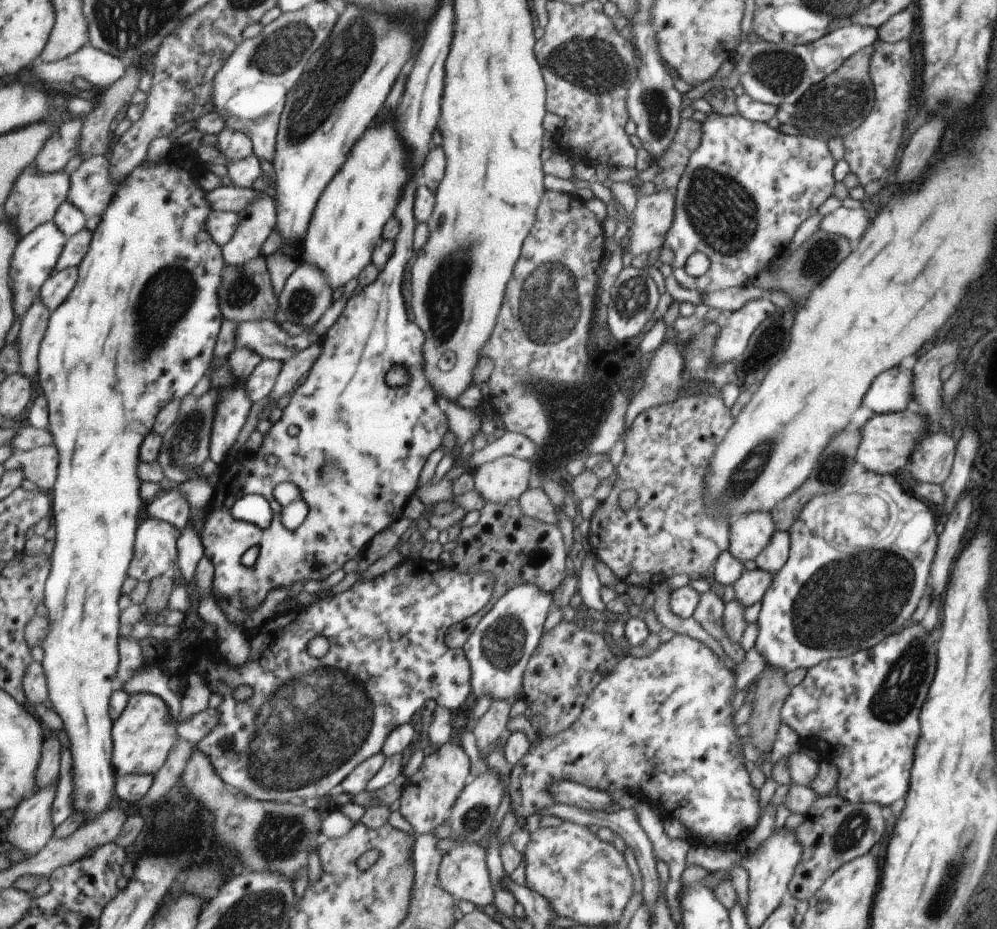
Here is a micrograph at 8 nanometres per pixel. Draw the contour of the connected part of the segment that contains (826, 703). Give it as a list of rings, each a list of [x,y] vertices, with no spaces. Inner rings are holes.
[[[920,624],[910,628],[906,625],[868,650],[818,663],[807,669],[806,676],[791,687],[780,713],[782,724],[797,730],[806,737],[806,742],[814,742],[814,746],[826,750],[826,758],[833,758],[832,763],[840,770],[836,786],[841,798],[852,804],[876,802],[892,808],[892,804],[904,796],[910,778],[914,746],[920,734],[918,712],[926,700],[936,672],[938,638],[938,634],[928,634]]]

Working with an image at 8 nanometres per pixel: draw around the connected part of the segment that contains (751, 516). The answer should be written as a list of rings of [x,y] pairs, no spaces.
[[[749,512],[731,523],[730,554],[740,562],[754,561],[776,532],[771,512]]]

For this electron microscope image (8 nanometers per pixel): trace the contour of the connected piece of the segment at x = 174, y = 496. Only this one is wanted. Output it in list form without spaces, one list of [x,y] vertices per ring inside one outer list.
[[[169,490],[146,507],[145,518],[160,519],[184,532],[188,528],[192,511],[188,496],[178,490]]]

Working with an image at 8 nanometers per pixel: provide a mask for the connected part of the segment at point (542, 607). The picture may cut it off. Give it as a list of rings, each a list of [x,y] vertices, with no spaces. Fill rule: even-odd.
[[[526,582],[511,588],[478,621],[476,630],[463,646],[472,666],[473,693],[477,700],[490,696],[493,701],[522,698],[529,660],[544,632],[544,620],[550,610],[550,596],[541,587]]]

